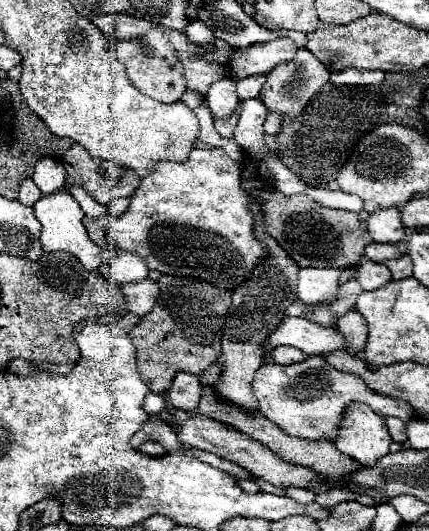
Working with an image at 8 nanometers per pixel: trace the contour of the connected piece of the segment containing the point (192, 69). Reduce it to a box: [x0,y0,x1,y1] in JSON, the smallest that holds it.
[165,28,233,94]

